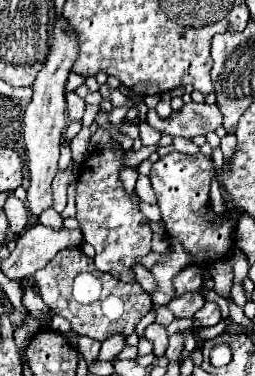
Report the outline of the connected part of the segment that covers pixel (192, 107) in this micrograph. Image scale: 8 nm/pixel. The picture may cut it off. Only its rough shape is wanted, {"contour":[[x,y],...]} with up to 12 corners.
{"contour":[[189,102],[169,118],[149,110],[163,134],[193,138],[219,128],[217,104]]}

